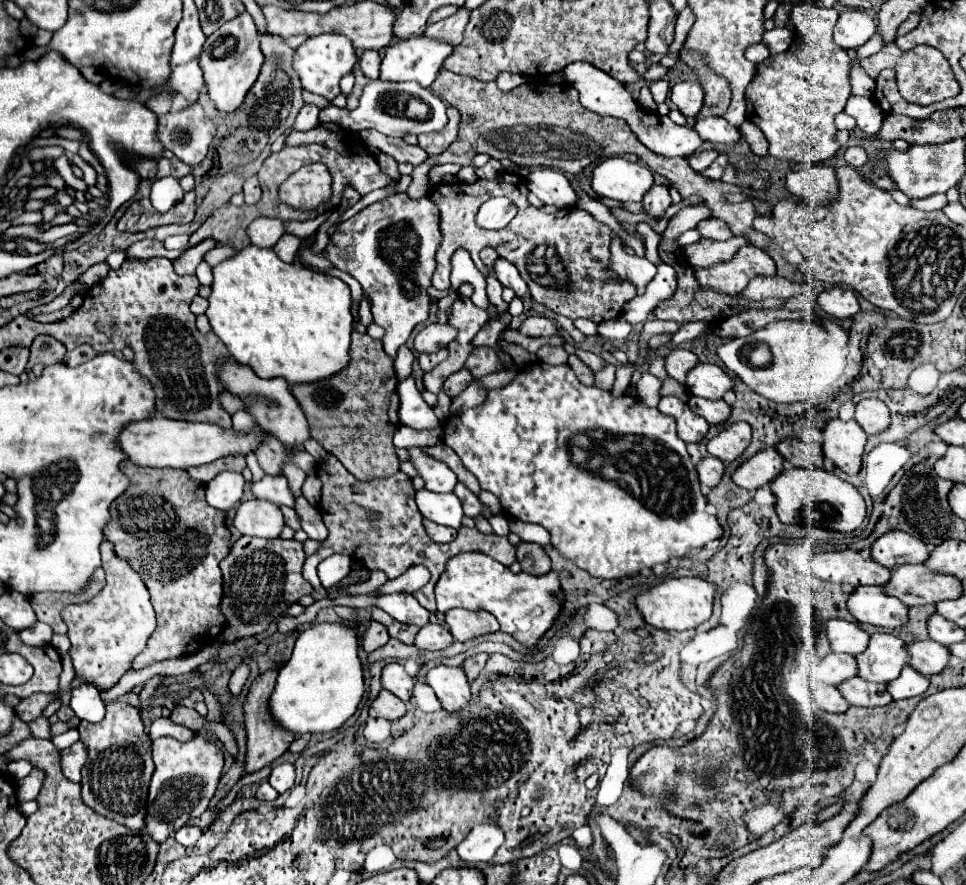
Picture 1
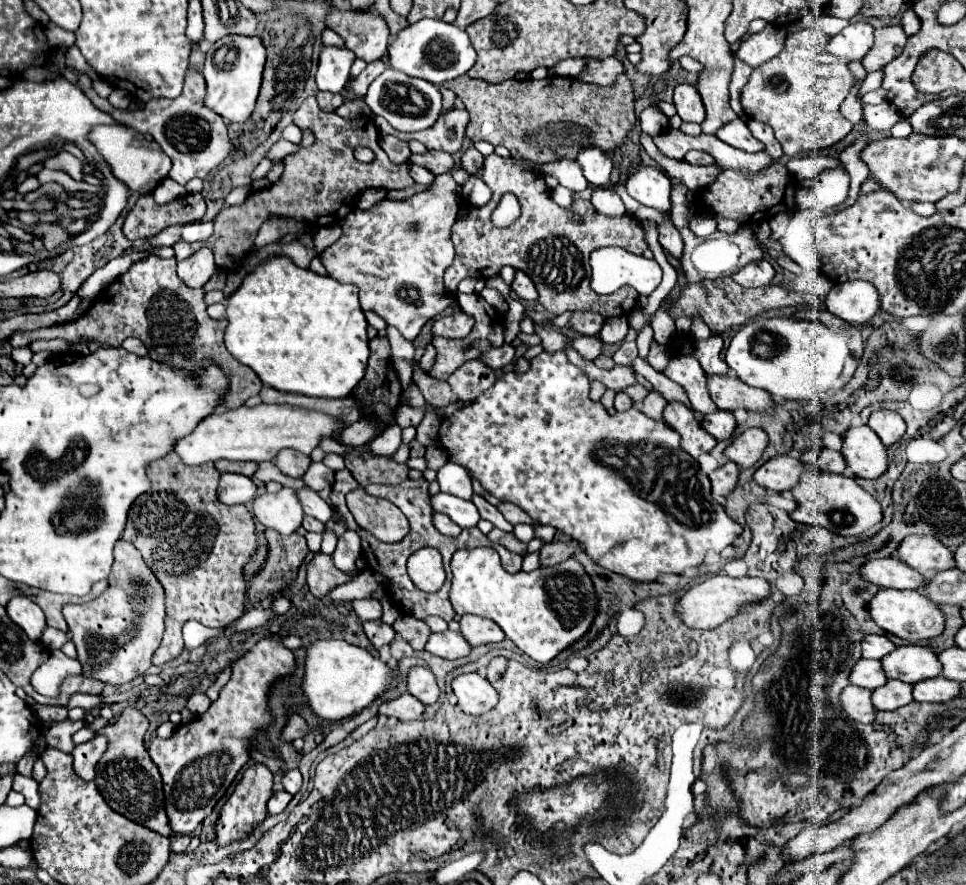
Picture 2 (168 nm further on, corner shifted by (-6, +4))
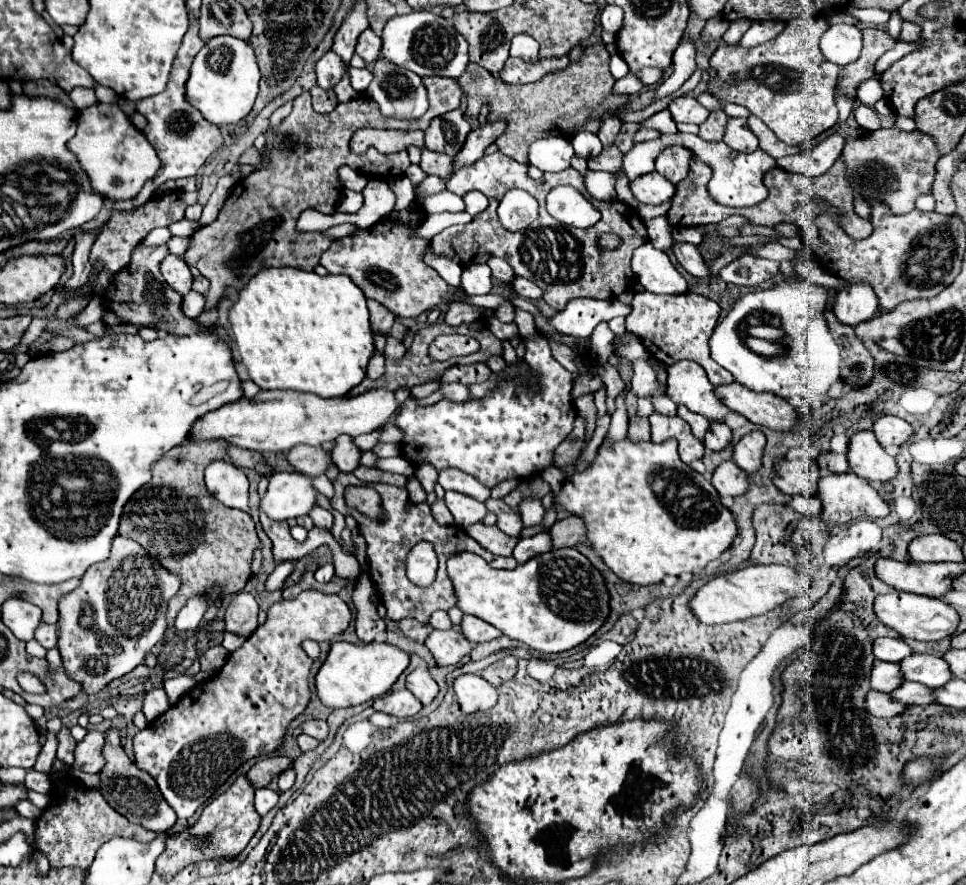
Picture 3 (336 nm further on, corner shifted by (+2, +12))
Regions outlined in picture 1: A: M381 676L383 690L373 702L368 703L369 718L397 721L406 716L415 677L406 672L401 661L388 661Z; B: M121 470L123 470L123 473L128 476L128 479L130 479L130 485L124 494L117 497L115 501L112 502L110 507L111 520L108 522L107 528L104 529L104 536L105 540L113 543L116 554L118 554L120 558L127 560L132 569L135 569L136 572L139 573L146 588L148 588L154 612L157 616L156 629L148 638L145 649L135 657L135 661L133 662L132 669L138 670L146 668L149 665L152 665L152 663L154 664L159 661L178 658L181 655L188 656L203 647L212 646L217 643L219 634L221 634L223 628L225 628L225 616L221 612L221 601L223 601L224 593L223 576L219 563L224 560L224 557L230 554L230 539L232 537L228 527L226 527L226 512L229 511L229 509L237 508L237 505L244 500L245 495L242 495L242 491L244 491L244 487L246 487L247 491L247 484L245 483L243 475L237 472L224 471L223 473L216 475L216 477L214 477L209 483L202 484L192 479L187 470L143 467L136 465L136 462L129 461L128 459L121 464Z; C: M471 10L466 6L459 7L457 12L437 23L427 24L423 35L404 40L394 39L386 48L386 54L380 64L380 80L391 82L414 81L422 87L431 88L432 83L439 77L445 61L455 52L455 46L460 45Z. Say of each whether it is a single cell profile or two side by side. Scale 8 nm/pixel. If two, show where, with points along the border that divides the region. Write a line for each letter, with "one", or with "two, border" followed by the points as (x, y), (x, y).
A: two, border (383, 690), (390, 690), (408, 704)
B: two, border (205, 484), (205, 500), (211, 506), (225, 512)
C: two, border (423, 35), (446, 40), (454, 46)

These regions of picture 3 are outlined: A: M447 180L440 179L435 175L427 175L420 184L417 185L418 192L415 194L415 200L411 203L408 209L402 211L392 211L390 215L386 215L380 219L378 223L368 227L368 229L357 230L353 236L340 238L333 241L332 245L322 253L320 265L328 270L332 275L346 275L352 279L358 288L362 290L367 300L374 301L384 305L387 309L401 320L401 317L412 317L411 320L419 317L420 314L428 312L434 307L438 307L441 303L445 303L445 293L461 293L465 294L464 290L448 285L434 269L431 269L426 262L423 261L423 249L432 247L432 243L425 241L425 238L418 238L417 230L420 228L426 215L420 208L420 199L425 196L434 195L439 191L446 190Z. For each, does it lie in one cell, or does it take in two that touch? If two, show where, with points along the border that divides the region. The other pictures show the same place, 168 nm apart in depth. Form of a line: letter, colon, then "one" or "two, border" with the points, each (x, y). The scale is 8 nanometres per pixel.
A: one

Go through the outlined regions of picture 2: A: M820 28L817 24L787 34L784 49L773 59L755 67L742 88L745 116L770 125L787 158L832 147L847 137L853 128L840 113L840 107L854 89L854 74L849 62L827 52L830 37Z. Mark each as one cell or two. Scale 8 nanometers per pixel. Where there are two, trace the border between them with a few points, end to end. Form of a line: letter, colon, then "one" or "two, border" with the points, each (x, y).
A: one

